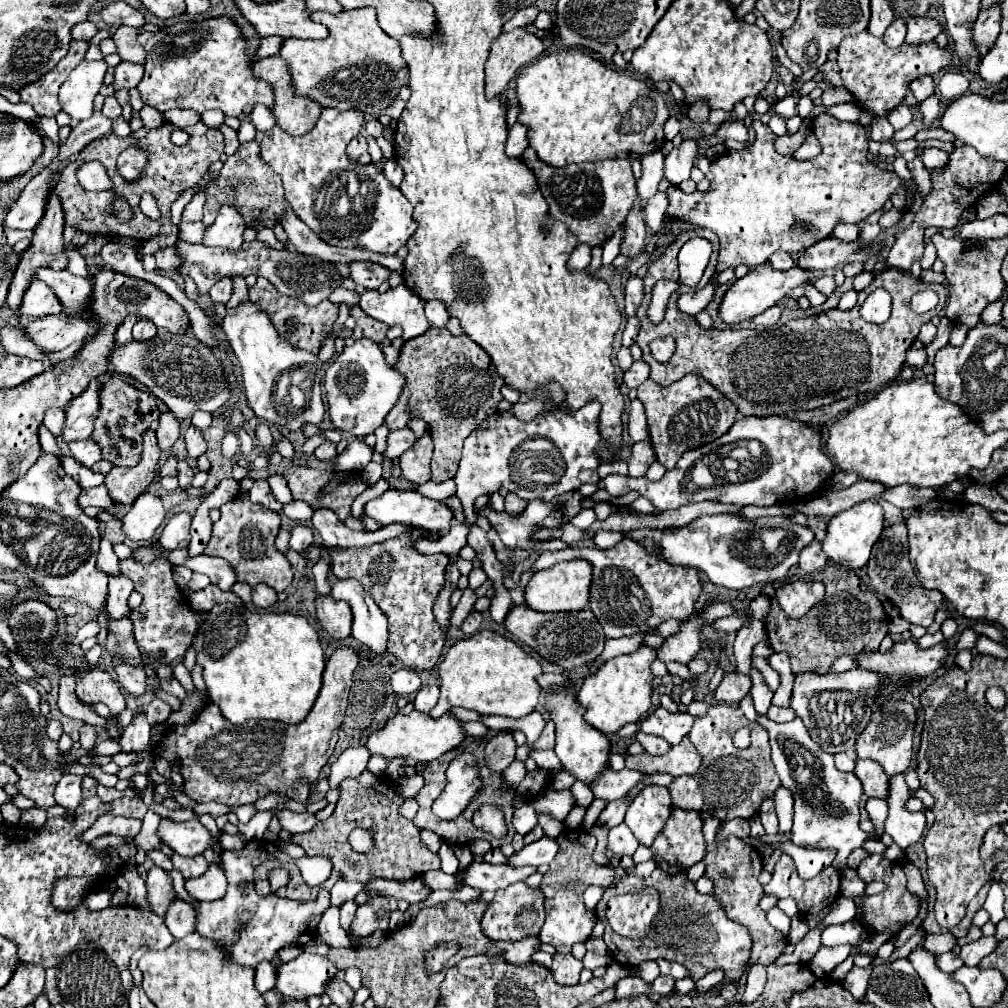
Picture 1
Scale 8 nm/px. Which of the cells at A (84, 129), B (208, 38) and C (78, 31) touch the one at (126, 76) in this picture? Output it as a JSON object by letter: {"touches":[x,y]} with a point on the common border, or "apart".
{"A":"apart","B":{"touches":[141,77]},"C":"apart"}

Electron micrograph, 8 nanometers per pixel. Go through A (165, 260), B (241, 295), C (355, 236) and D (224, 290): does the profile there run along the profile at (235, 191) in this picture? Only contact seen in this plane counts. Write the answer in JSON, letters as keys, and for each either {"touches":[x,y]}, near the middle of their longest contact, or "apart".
{"A":"apart","B":"apart","C":{"touches":[277,174]},"D":"apart"}

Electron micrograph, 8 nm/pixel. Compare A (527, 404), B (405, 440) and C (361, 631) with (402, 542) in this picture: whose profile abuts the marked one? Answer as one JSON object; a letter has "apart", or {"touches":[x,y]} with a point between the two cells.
{"A":"apart","B":"apart","C":{"touches":[375,604]}}

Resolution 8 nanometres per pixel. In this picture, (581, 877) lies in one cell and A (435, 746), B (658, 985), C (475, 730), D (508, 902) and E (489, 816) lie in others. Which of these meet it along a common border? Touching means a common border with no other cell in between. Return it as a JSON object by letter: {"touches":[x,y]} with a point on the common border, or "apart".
{"A":"apart","B":"apart","C":"apart","D":{"touches":[544,910]},"E":"apart"}

